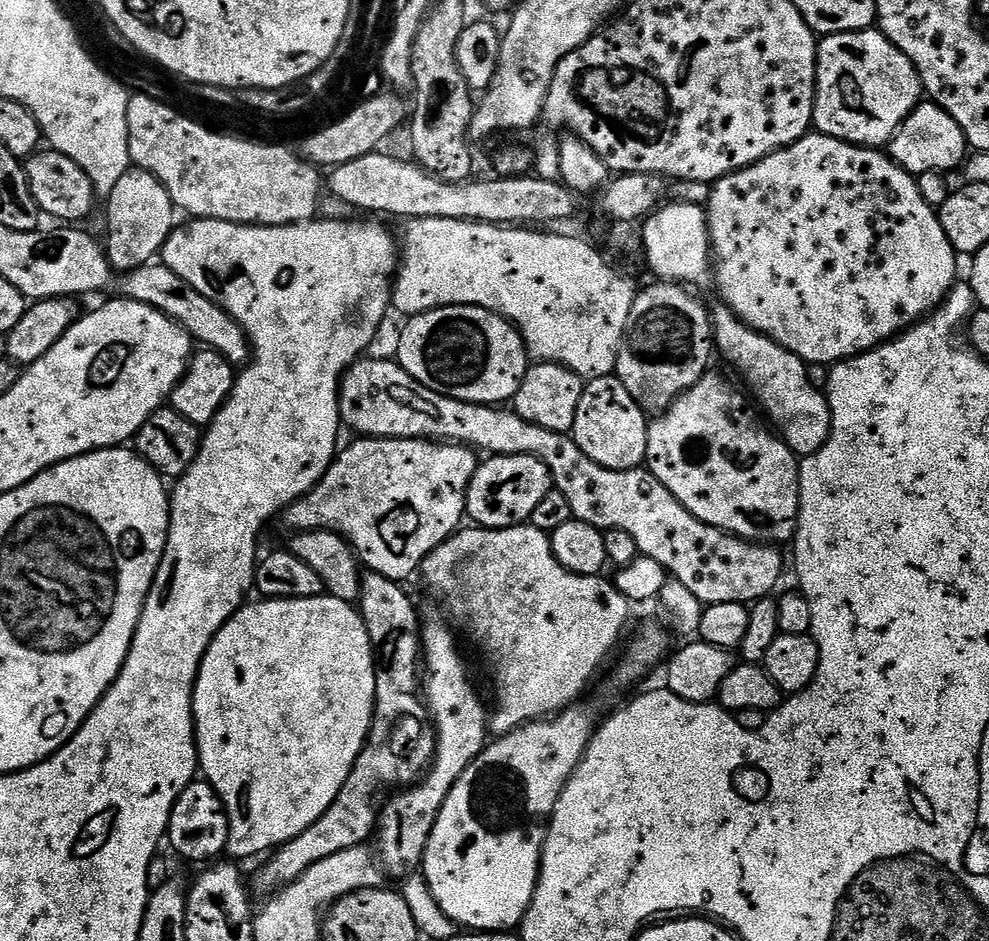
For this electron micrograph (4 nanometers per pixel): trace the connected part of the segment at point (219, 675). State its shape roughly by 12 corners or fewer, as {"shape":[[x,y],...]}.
{"shape":[[327,595],[245,603],[192,694],[227,855],[338,798],[376,653]]}

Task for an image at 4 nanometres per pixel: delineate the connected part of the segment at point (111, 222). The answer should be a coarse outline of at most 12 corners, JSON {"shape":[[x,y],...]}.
{"shape":[[129,167],[108,200],[108,262],[151,264],[177,227],[166,186]]}

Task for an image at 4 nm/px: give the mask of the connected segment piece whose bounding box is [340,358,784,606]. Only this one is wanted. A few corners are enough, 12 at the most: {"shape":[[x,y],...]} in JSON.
{"shape":[[395,359],[344,373],[364,438],[533,456],[575,519],[626,530],[704,606],[773,595],[779,547],[702,522],[647,467],[446,398]]}

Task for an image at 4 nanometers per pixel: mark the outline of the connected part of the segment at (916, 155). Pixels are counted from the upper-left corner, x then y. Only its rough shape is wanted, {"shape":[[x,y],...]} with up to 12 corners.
{"shape":[[921,102],[888,141],[917,177],[952,174],[970,145],[962,126]]}

